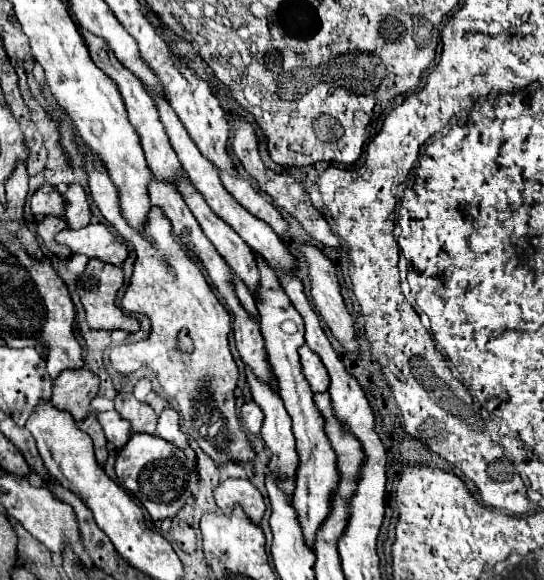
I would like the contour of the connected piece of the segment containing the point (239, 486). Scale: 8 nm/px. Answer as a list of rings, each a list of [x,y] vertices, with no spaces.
[[[228,478],[228,480],[220,482],[214,490],[214,498],[216,498],[216,504],[222,510],[222,514],[230,516],[234,506],[242,506],[242,510],[248,514],[248,518],[254,524],[260,524],[264,510],[266,510],[262,494],[246,478]]]

